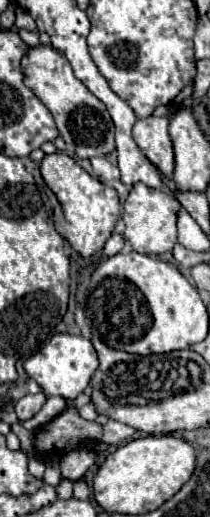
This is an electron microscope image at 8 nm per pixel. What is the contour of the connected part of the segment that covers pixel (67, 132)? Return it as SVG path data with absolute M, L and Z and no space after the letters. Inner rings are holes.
M38 45L28 49L22 59L22 75L24 83L52 113L60 137L66 141L66 147L74 155L90 159L96 155L108 155L116 149L114 123L110 119L110 113L106 111L106 105L98 97L94 97L88 87L72 73L68 59L60 51L52 49L50 45Z

